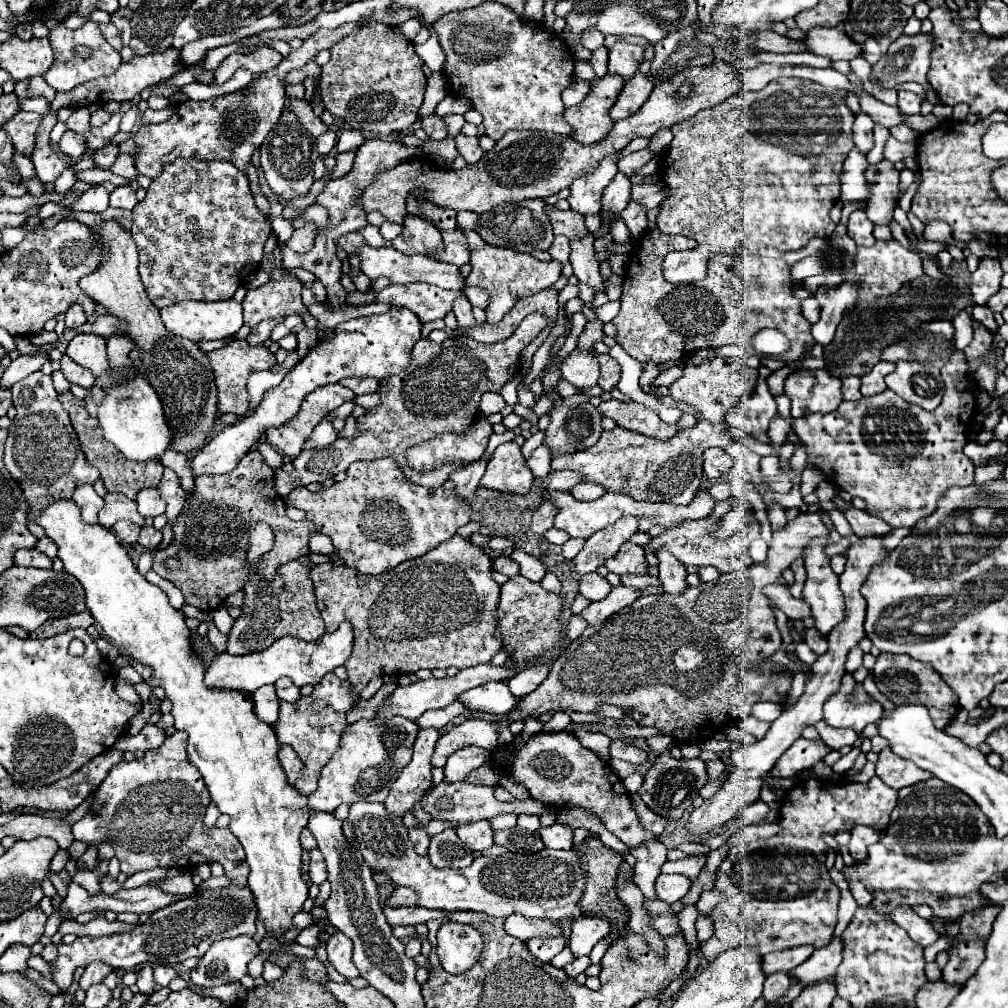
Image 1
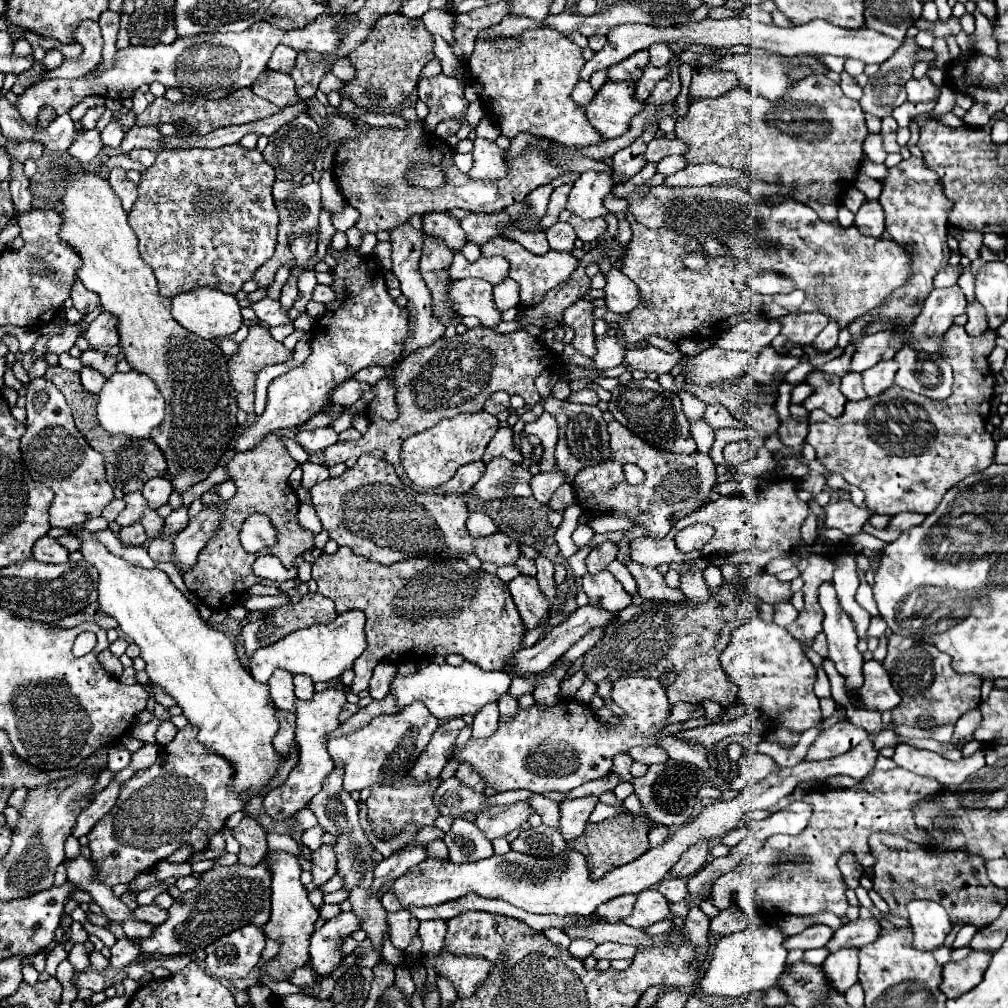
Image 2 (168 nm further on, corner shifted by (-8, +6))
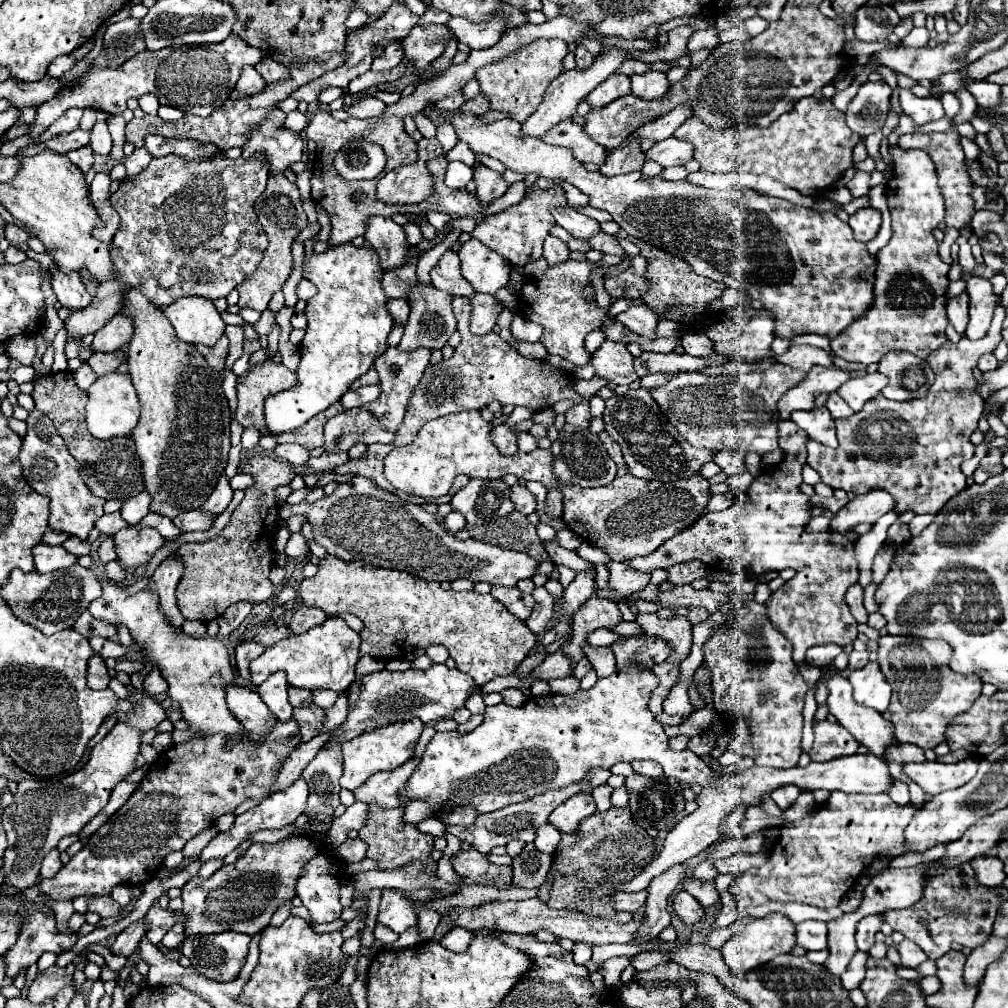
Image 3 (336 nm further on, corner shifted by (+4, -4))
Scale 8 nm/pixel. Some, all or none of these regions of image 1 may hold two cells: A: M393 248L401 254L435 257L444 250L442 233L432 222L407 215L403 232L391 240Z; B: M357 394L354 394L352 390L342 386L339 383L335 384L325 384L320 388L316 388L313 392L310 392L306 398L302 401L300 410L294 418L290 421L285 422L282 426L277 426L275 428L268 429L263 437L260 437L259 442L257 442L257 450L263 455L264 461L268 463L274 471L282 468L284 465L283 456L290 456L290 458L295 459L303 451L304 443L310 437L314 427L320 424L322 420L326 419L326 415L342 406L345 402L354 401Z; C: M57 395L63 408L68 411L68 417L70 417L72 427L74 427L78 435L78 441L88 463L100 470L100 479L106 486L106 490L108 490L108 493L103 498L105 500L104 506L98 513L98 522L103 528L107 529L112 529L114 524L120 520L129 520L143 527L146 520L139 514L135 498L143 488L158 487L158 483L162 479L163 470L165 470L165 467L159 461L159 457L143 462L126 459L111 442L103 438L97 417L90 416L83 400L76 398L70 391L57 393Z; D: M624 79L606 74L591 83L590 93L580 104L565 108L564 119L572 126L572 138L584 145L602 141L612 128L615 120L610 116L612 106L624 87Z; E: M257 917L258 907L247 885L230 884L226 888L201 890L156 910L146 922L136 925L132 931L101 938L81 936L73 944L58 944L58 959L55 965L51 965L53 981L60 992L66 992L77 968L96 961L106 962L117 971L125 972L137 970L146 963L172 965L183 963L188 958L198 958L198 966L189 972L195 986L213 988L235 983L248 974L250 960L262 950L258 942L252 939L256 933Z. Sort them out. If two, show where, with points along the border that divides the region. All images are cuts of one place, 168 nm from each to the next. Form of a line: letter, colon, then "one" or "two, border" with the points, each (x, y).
A: one
B: two, border (264, 436), (273, 446), (283, 455)
C: two, border (108, 493), (113, 491), (121, 492), (134, 500)
D: one
E: two, border (251, 937), (242, 934), (218, 939), (199, 959)

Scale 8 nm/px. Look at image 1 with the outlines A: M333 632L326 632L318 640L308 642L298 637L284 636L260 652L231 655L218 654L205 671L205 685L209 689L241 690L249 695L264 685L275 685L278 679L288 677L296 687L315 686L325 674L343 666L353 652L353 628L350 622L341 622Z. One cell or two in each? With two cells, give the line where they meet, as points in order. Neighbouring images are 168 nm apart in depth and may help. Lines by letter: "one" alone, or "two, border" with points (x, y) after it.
A: one

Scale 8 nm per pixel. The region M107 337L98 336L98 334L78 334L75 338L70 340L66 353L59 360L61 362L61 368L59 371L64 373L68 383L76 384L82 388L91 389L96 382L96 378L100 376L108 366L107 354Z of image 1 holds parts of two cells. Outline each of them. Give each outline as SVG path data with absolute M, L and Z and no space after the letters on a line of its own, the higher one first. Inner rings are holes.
M78 334L70 340L66 355L76 364L92 371L94 377L100 376L108 366L107 337L98 334Z
M64 354L59 361L61 362L59 371L64 373L68 383L73 383L88 389L91 389L91 387L94 386L97 377L92 375L92 371L79 366L66 354Z

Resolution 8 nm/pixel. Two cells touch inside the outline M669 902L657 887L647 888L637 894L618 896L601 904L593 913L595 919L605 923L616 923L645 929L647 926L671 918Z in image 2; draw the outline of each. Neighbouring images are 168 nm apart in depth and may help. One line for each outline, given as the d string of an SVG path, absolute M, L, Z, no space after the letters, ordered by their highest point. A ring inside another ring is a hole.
M657 887L642 890L637 895L632 913L623 921L623 924L636 929L645 929L655 922L668 920L672 916L669 904Z
M637 894L618 896L601 904L593 913L595 919L605 923L624 921L632 913Z

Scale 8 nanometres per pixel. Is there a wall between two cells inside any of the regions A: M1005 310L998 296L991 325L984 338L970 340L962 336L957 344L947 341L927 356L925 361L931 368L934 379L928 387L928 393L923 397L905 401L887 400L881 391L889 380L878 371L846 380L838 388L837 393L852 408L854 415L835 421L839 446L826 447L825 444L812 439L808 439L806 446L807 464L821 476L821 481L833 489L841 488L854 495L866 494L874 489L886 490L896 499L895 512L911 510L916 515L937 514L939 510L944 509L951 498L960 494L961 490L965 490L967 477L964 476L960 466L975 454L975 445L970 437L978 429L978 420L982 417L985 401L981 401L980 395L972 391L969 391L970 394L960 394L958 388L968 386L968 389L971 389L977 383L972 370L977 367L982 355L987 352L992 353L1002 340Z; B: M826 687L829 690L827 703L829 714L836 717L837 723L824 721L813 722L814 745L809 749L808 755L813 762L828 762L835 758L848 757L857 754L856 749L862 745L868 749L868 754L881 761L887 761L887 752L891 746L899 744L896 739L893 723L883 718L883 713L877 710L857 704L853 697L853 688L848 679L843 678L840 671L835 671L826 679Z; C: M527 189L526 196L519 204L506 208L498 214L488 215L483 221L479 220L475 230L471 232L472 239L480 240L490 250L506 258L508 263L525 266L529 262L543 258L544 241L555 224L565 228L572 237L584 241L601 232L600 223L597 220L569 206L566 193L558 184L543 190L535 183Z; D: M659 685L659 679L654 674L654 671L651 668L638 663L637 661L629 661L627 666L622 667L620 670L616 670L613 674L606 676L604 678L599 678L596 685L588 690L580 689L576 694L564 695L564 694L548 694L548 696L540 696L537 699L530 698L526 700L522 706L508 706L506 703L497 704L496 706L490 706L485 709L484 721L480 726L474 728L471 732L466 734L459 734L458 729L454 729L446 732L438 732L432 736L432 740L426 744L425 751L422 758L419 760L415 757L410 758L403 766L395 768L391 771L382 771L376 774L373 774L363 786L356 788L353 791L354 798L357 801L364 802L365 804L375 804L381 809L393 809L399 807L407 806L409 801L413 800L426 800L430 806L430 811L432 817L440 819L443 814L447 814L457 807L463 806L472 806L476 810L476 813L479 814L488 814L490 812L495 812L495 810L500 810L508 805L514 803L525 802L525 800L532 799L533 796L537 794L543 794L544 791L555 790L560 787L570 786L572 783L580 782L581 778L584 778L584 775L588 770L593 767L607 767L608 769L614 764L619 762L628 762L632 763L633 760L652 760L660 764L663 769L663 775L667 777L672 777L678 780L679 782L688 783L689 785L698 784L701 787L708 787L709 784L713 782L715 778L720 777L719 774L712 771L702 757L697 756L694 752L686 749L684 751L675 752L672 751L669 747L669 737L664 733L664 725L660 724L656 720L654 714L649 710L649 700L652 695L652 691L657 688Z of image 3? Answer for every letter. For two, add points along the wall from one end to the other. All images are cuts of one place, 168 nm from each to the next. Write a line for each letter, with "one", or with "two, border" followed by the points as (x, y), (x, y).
A: two, border (881, 393), (872, 397), (854, 413)
B: two, border (837, 723), (847, 729), (860, 744)
C: two, border (568, 205), (557, 206), (550, 212), (556, 223)
D: two, border (419, 760), (409, 778), (398, 790), (398, 793), (408, 801)

